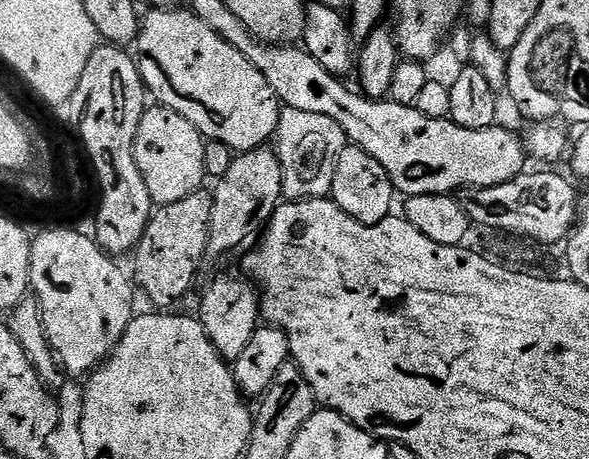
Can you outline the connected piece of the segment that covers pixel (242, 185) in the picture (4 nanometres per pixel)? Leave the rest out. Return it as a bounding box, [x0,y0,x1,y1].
[206,149,284,263]

